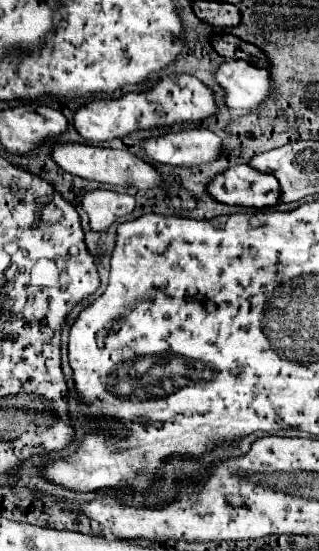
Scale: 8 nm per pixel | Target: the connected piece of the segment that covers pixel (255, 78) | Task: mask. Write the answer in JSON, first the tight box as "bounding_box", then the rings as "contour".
{"bounding_box":[215,61,273,109],"contour":[[[223,61],[215,73],[217,83],[225,91],[225,105],[229,109],[257,109],[271,95],[273,81],[267,69],[249,61]]]}

